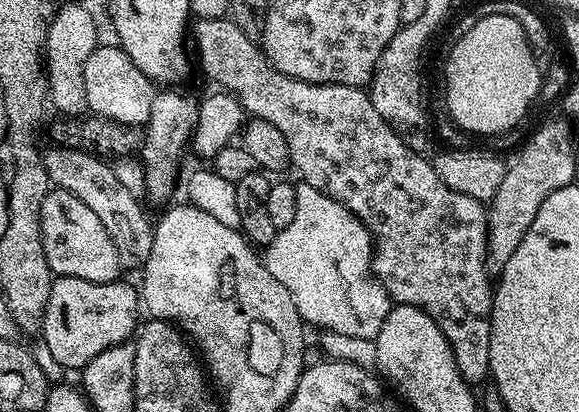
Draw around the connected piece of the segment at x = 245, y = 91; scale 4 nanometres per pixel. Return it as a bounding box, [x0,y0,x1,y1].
[193,17,493,384]

